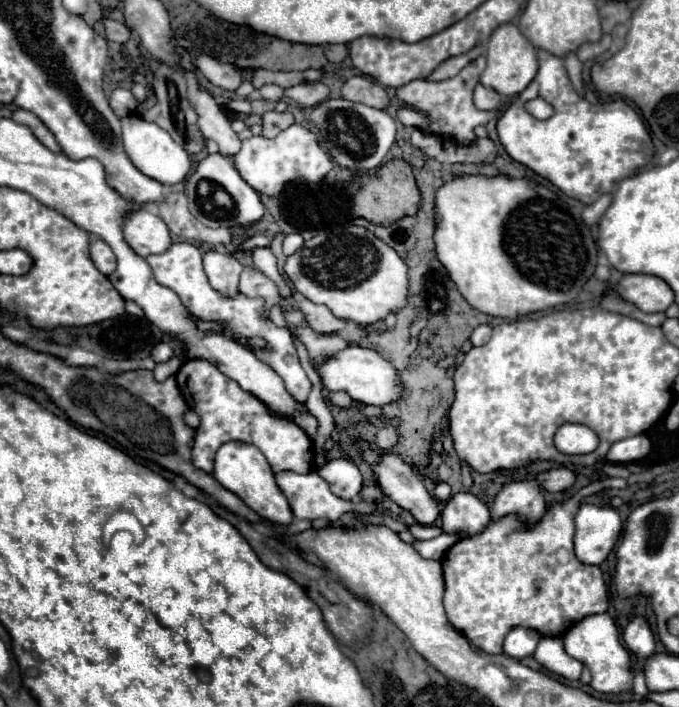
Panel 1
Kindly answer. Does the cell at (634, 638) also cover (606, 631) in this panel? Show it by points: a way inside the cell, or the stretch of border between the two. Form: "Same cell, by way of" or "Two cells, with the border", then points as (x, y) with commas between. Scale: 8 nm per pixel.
Two cells, with the border (621, 631), (622, 642), (624, 642), (624, 644), (626, 645), (626, 648), (629, 650), (630, 656), (632, 658)

